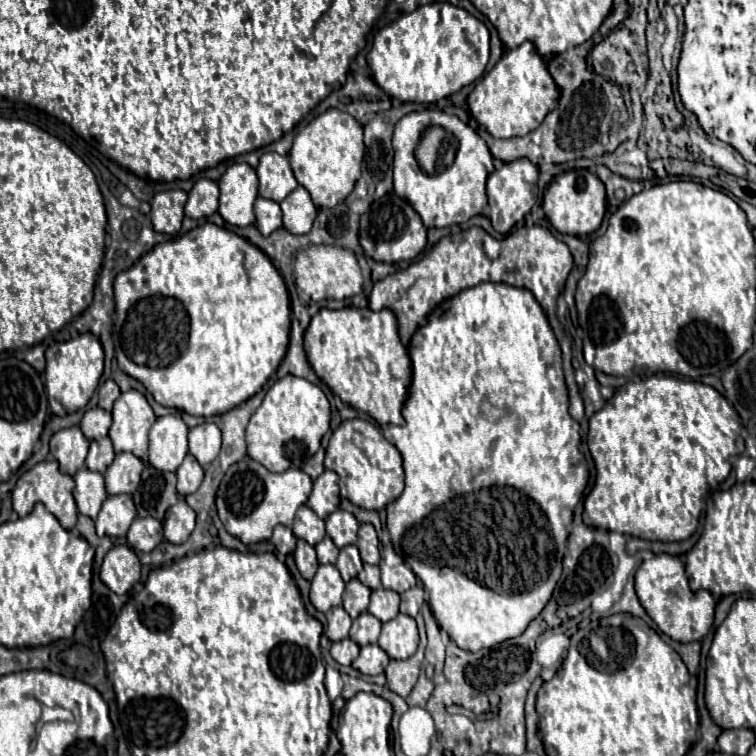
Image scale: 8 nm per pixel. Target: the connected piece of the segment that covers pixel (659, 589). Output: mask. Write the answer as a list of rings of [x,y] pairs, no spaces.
[[[657,554],[651,560],[643,560],[635,572],[635,592],[649,618],[665,636],[677,642],[697,642],[707,636],[713,624],[715,600],[707,590],[691,592],[685,576],[685,566],[677,556]]]

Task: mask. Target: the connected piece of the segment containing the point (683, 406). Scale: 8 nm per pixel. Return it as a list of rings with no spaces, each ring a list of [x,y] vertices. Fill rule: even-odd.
[[[653,376],[643,382],[627,382],[621,386],[615,396],[591,416],[587,442],[595,460],[597,480],[584,499],[583,522],[587,526],[631,534],[651,542],[677,542],[692,536],[697,530],[709,486],[721,484],[733,468],[731,460],[745,450],[741,418],[735,408],[715,388],[671,376]],[[667,486],[673,486],[669,504],[677,508],[667,508]]]

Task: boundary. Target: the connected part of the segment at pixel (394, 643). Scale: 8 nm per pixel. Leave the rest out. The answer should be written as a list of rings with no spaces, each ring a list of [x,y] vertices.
[[[399,614],[397,618],[383,624],[379,646],[389,654],[393,660],[407,660],[411,654],[415,654],[419,642],[417,624],[411,616]]]

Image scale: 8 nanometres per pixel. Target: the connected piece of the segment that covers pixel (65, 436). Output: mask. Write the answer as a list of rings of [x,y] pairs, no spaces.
[[[79,426],[59,430],[51,436],[51,454],[59,462],[59,470],[63,474],[73,476],[79,468],[83,468],[87,450],[89,440],[83,436]]]

